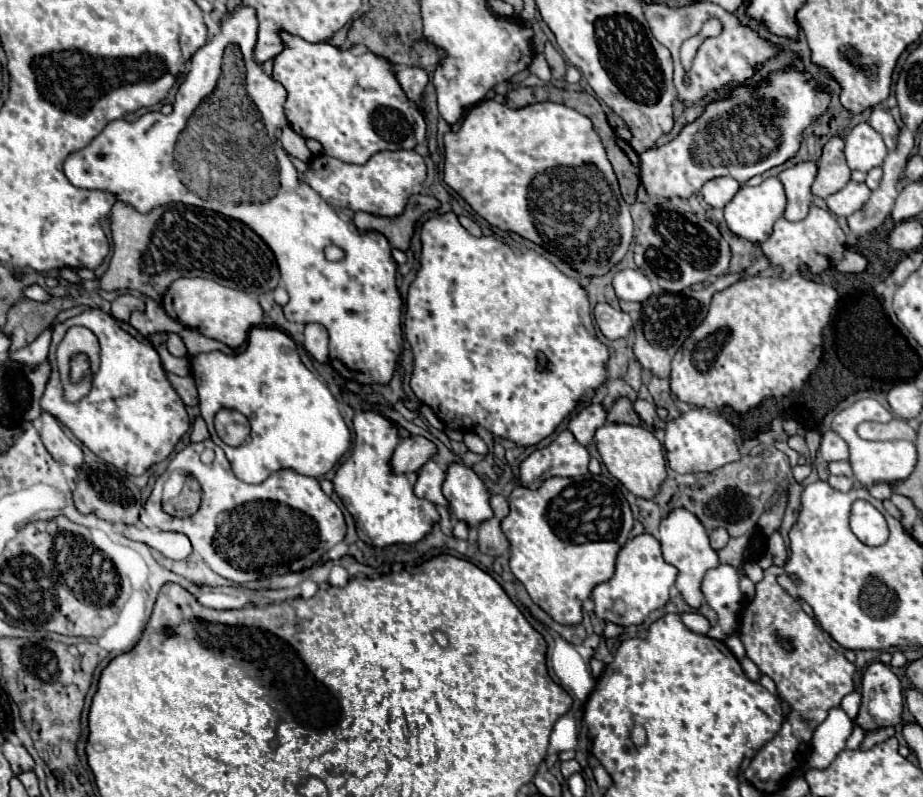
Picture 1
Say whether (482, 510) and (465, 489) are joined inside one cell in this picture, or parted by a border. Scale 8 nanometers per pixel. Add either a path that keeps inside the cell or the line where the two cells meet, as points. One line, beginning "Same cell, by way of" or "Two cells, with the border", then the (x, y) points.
Same cell, by way of (471, 499)

